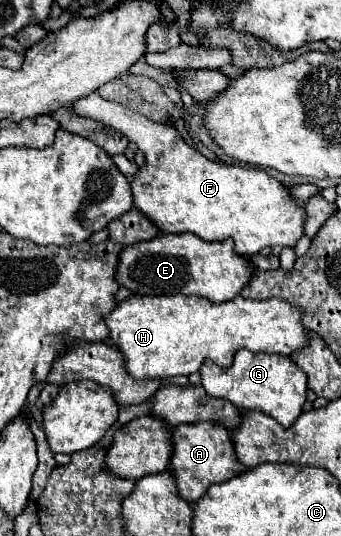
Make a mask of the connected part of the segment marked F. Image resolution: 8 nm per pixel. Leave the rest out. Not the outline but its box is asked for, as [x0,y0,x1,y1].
[71,92,307,256]

